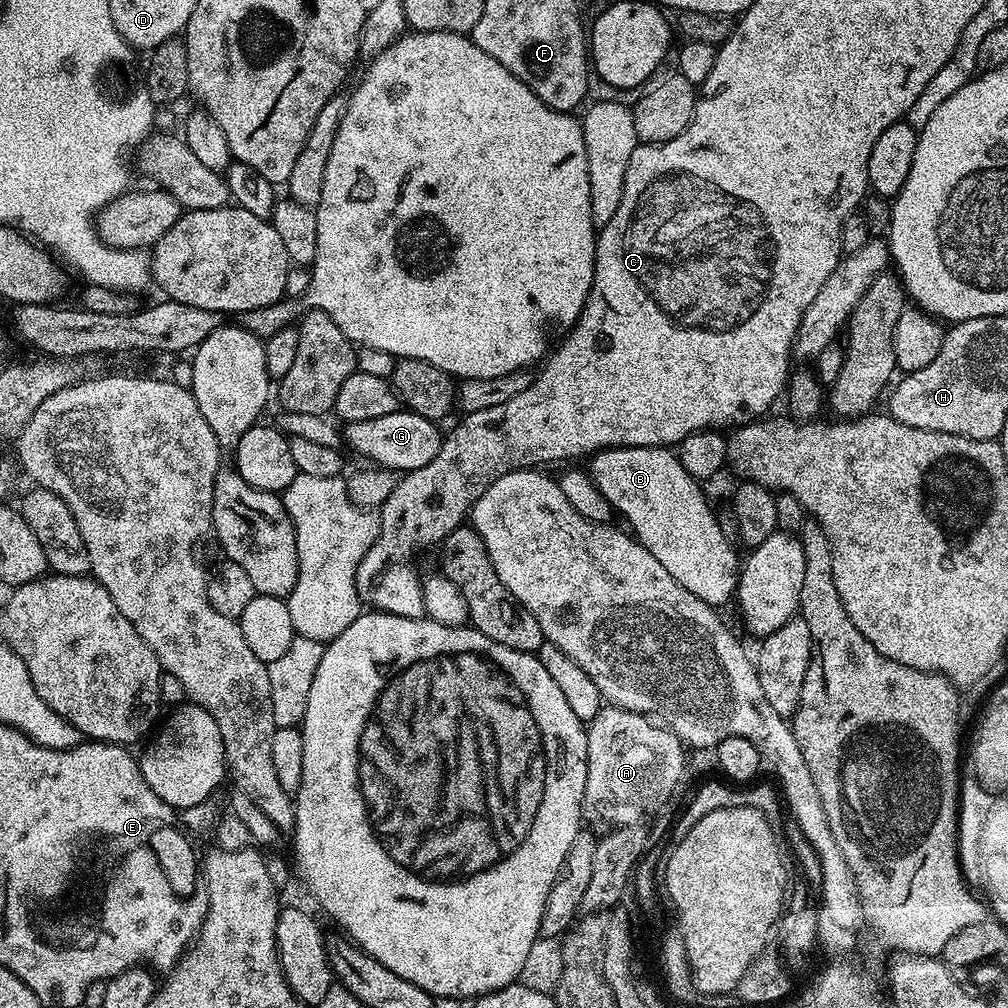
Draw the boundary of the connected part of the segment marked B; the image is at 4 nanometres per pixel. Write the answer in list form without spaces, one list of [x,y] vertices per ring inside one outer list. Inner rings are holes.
[[[671,447],[602,448],[588,462],[586,471],[597,490],[610,501],[619,515],[621,512],[628,519],[627,527],[631,535],[646,550],[650,550],[650,554],[654,554],[654,558],[658,558],[658,562],[662,562],[666,570],[670,570],[670,578],[674,578],[674,582],[690,590],[690,594],[702,598],[702,602],[713,606],[721,606],[720,604],[735,597],[736,584],[740,581],[741,557],[736,557],[737,549],[730,542],[726,542],[722,535],[714,510],[708,507],[710,502],[701,481],[683,468],[677,453]]]

